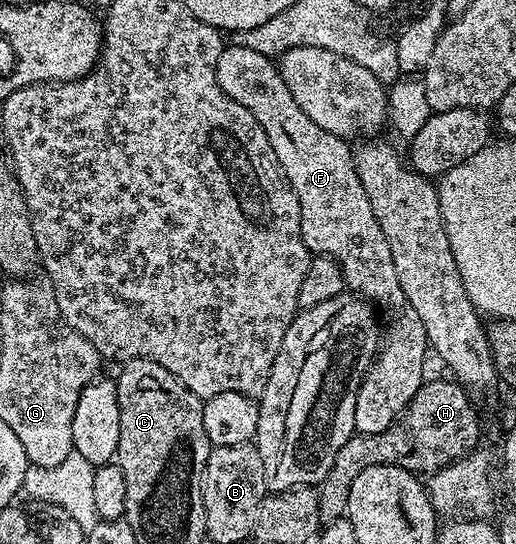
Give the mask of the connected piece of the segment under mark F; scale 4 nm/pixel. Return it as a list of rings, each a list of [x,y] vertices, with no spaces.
[[[229,43],[220,51],[216,77],[218,86],[222,86],[222,90],[226,90],[230,98],[234,98],[234,102],[246,106],[246,110],[250,110],[250,114],[258,118],[258,126],[262,126],[272,147],[272,153],[276,155],[280,169],[283,170],[284,177],[288,179],[288,185],[296,191],[297,200],[300,203],[300,233],[309,253],[331,256],[342,270],[345,285],[355,295],[369,302],[375,302],[377,305],[378,303],[385,304],[392,311],[388,328],[386,324],[386,335],[382,340],[383,347],[377,351],[375,360],[364,373],[364,380],[360,384],[354,402],[356,432],[378,434],[400,417],[400,413],[406,410],[414,394],[418,394],[418,390],[426,383],[424,355],[429,355],[430,347],[421,318],[418,318],[418,314],[408,304],[406,294],[402,292],[402,287],[398,284],[390,247],[387,246],[386,237],[378,226],[370,201],[362,188],[362,182],[359,181],[358,170],[355,169],[353,149],[349,141],[322,130],[322,126],[314,126],[314,122],[306,118],[302,106],[298,106],[298,102],[294,102],[294,97],[290,95],[290,90],[286,90],[286,82],[282,82],[282,74],[274,63],[273,57],[263,56],[256,50],[248,50],[244,46]]]

